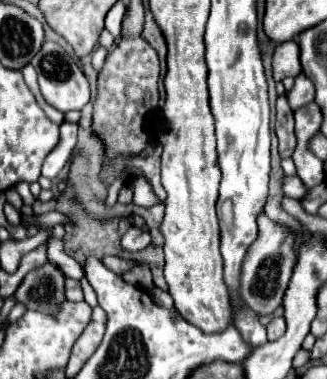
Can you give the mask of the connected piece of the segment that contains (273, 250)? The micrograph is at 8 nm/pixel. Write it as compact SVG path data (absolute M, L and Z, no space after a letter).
M265 214L259 216L257 224L259 224L259 236L243 260L241 290L239 292L241 292L243 302L249 308L253 308L259 316L265 316L265 314L273 314L283 300L283 294L285 294L287 284L291 280L293 268L297 264L297 252L295 252L297 236L289 236L287 224L273 222Z

